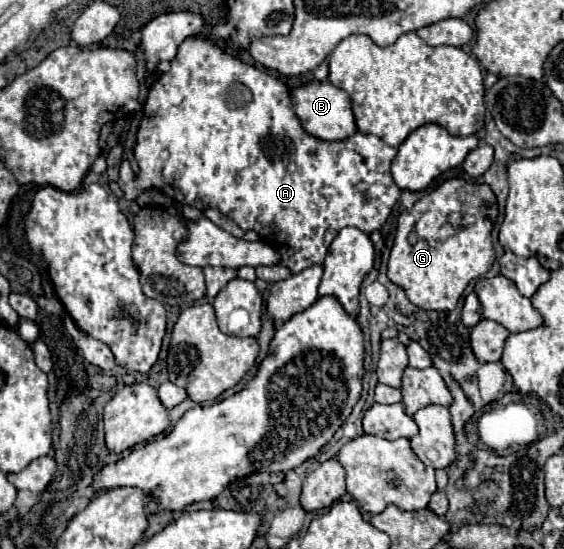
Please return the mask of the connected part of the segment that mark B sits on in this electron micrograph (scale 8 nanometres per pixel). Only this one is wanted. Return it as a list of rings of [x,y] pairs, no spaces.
[[[319,80],[305,82],[291,90],[291,100],[303,130],[315,138],[345,140],[357,132],[353,110],[351,110],[351,98],[341,88],[333,86],[331,82],[319,82]]]

